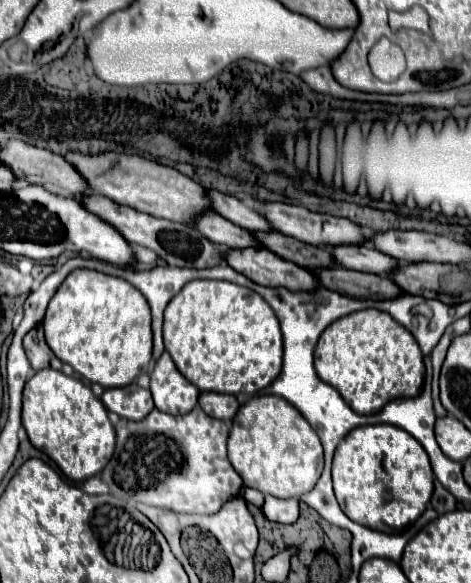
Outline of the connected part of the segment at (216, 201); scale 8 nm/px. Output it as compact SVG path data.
M209 190L209 198L213 198L213 206L215 206L217 214L231 220L233 224L237 224L253 234L255 232L273 232L273 226L269 226L267 220L253 206L243 204L235 196L227 196L227 194Z

